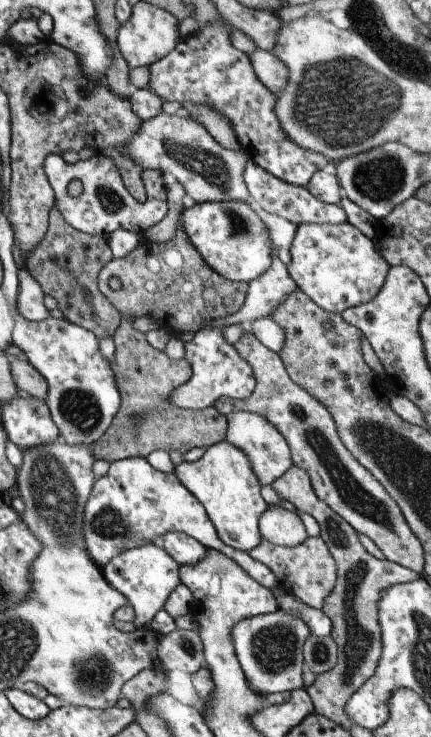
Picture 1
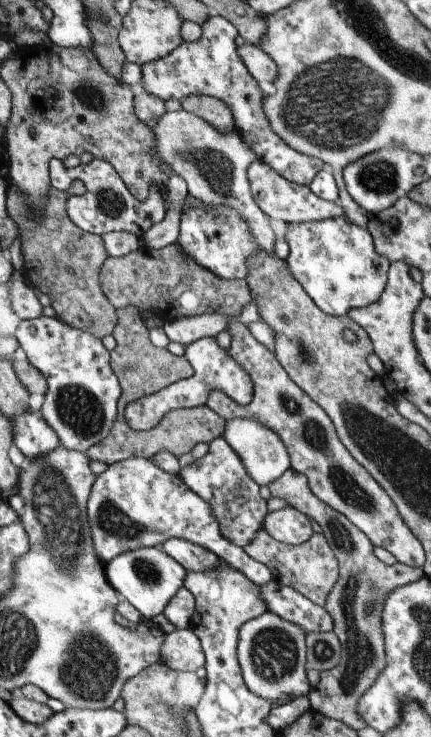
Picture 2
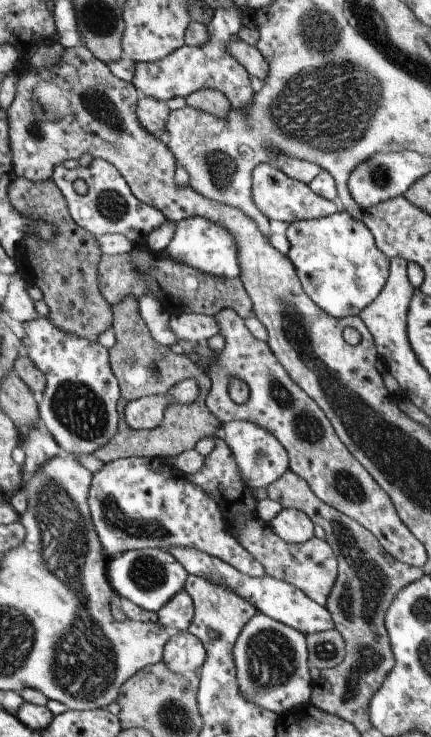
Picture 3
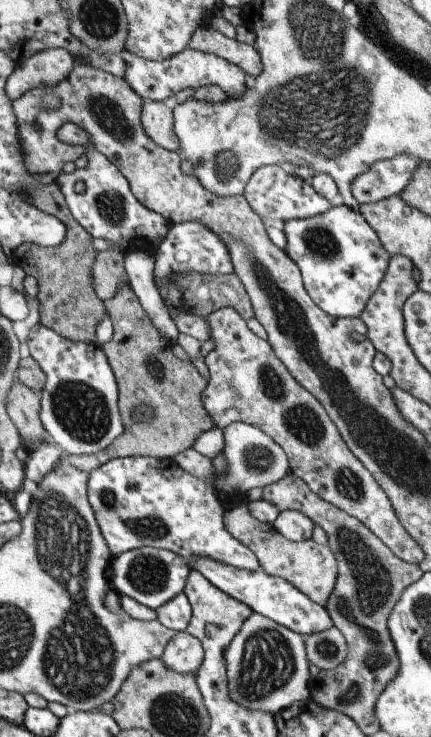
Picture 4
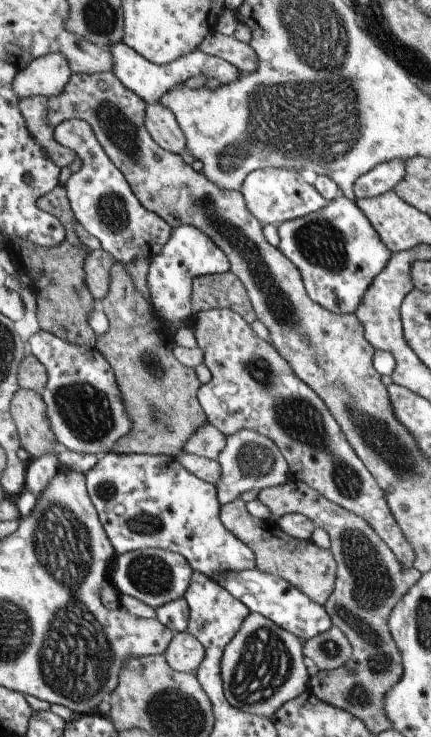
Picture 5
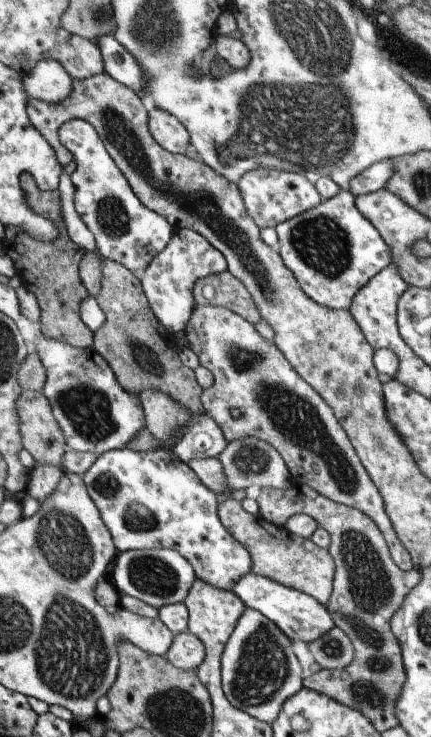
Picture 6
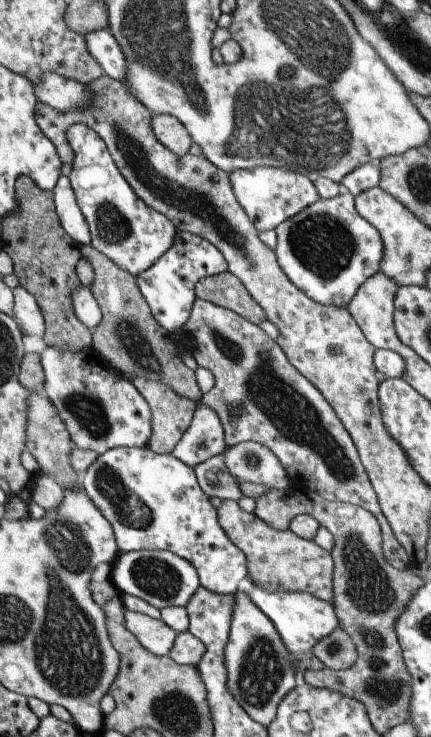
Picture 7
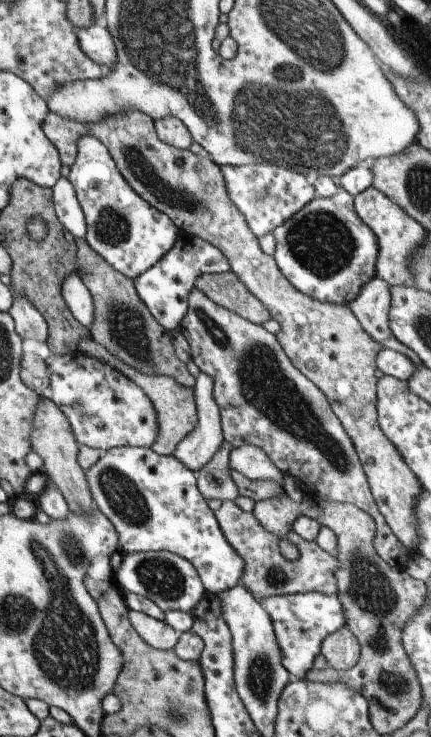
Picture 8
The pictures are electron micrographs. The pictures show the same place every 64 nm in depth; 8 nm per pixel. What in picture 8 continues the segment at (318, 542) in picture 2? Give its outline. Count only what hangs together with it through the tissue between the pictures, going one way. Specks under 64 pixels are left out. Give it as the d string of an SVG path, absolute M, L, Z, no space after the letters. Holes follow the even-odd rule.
M221 501L221 506L214 511L214 516L221 534L233 548L233 552L239 554L239 558L243 560L243 572L239 578L239 584L255 600L269 598L269 596L309 592L319 592L319 594L327 594L327 596L336 594L333 572L337 571L337 560L333 555L322 550L314 541L304 540L293 531L287 532L285 539L298 552L295 560L287 560L279 552L279 538L275 534L267 532L251 513L241 511L235 502Z

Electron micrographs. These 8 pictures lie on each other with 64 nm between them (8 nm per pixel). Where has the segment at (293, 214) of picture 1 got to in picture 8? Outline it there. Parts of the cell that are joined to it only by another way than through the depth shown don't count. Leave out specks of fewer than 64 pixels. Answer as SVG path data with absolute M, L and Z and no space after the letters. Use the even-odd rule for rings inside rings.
M258 160L251 165L218 166L218 168L225 180L231 205L239 210L239 214L247 222L247 228L257 239L263 234L271 233L316 197L314 187L303 175L268 162Z

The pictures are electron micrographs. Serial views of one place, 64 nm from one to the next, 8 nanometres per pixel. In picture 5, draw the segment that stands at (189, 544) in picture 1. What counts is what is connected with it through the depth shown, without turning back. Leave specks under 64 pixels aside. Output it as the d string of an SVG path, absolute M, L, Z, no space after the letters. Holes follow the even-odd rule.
M253 568L251 570L242 570L239 573L223 573L211 580L229 592L233 598L239 600L251 612L259 613L261 616L268 618L273 624L290 632L297 638L301 638L301 640L307 641L332 626L324 606L319 606L306 594L283 581L282 578Z

